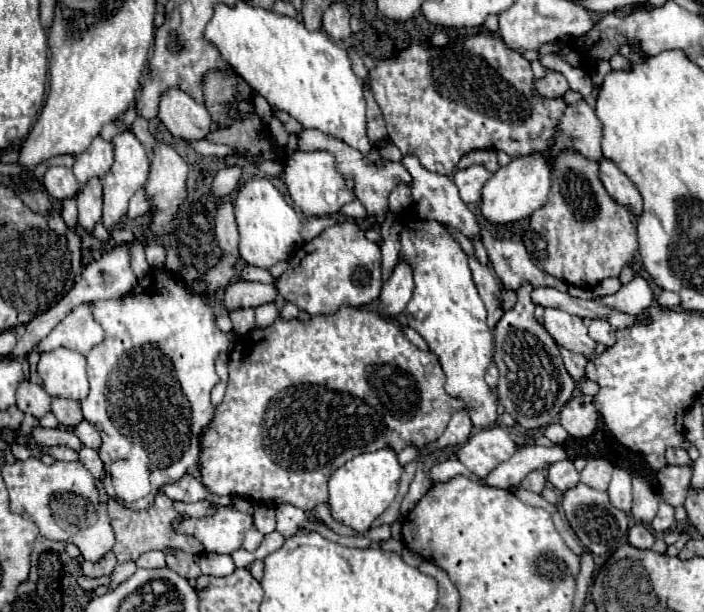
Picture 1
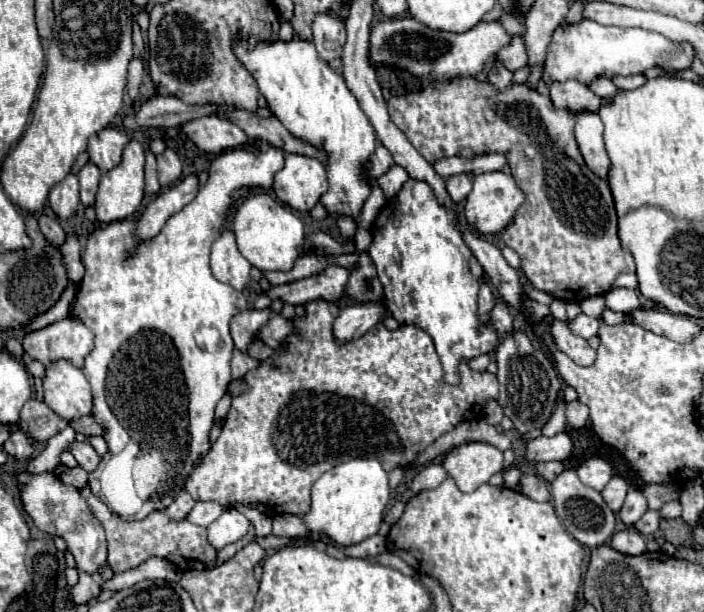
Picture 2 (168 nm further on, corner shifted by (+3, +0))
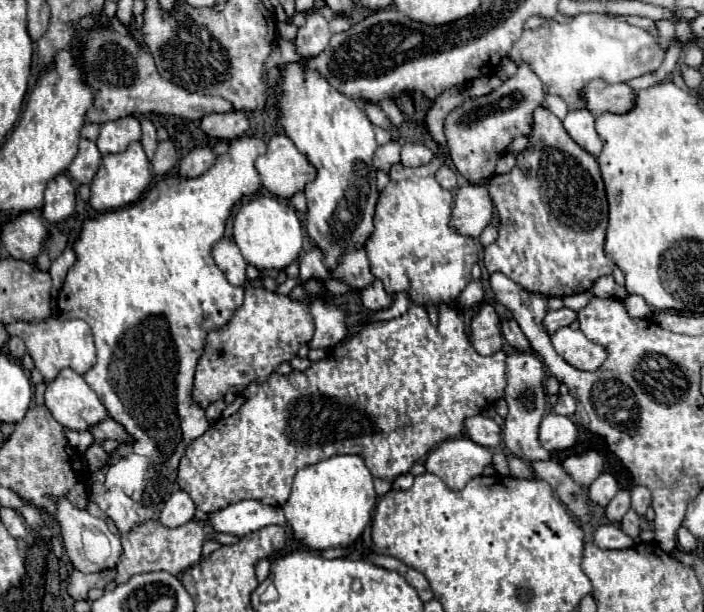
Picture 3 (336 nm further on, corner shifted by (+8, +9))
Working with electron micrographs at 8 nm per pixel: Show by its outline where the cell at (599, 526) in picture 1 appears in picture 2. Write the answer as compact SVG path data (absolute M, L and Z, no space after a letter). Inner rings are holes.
M566 469L562 475L558 475L552 481L552 499L554 499L554 509L556 509L558 519L570 531L570 535L574 539L578 539L584 547L596 549L612 539L614 527L616 527L614 511L606 505L606 501L602 499L602 495L598 491L580 483L574 469Z

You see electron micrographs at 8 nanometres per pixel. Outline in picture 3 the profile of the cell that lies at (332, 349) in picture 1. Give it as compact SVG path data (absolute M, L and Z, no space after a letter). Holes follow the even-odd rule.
M411 304L411 308L405 314L401 314L399 318L393 318L393 320L387 320L387 322L367 324L355 338L337 344L327 358L323 358L319 362L313 362L313 366L309 370L305 370L305 372L293 370L287 376L273 372L269 376L269 380L265 380L261 384L253 382L243 392L247 402L241 406L239 412L235 412L233 416L229 416L225 420L215 422L201 438L195 438L187 446L187 450L185 450L183 458L181 458L181 464L179 464L177 484L179 484L181 490L185 490L193 498L193 502L195 502L195 506L199 510L211 514L211 512L223 510L229 504L235 504L239 500L249 500L249 498L259 500L263 504L271 504L271 506L283 506L287 502L289 494L291 494L291 484L293 484L293 478L295 478L297 470L305 468L305 466L311 466L311 464L317 464L317 462L327 460L327 458L337 456L337 454L361 456L361 458L365 458L365 464L369 466L369 472L373 474L373 478L383 478L387 482L393 482L397 476L407 474L411 470L411 466L417 460L421 460L433 446L437 446L439 442L445 442L449 438L459 438L463 434L465 418L479 414L483 408L495 404L499 398L505 396L505 358L507 358L505 350L499 350L499 352L495 352L491 356L481 356L471 348L471 344L467 340L467 334L463 330L463 314L457 308L447 306L447 316L439 316L439 324L431 324L427 308L421 306L421 304Z

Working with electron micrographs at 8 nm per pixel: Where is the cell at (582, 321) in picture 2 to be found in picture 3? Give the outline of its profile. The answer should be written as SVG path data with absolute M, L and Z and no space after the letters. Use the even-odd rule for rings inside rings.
M561 308L561 310L555 310L555 312L547 312L545 318L543 318L545 332L551 336L551 334L557 332L559 328L569 326L575 318L577 318L577 314L575 314L573 310L569 310L569 308Z

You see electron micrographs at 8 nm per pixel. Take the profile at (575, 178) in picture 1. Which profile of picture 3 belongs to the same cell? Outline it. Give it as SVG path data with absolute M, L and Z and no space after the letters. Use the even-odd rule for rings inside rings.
M547 108L535 110L533 136L529 142L529 150L517 154L517 174L495 176L495 180L489 182L489 192L499 212L501 226L499 238L485 248L483 264L491 274L499 270L521 288L547 298L563 298L587 292L597 278L615 270L615 264L603 252L607 230L607 198L597 160L573 142L561 120Z

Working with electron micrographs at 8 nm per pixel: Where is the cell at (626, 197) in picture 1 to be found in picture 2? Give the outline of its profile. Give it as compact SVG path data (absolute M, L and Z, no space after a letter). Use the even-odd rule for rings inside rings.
M582 111L576 115L576 141L582 151L582 157L586 165L604 181L608 181L610 175L610 159L604 151L602 141L602 121L598 113Z

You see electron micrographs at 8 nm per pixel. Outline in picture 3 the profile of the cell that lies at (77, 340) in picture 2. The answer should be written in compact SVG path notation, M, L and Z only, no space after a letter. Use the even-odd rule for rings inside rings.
M51 316L51 318L37 322L37 324L27 324L27 322L9 324L7 332L11 336L19 336L25 342L27 352L33 358L35 368L41 372L45 384L53 382L53 378L57 378L57 374L63 368L71 368L83 376L95 364L93 336L91 336L89 324L83 320L59 320L57 316Z

